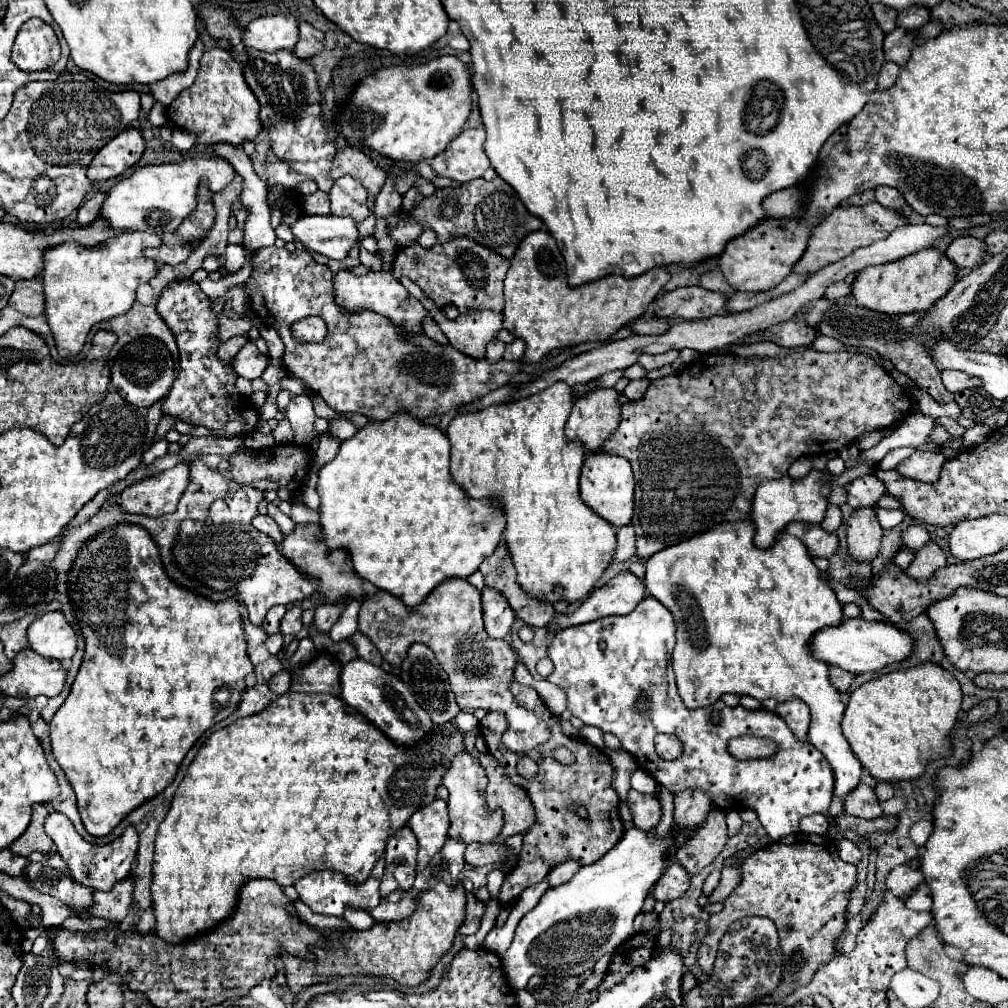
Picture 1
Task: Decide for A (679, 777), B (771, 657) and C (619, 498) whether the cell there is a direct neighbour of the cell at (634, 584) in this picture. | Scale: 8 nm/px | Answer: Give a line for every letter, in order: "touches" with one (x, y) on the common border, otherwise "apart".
A: touches (603, 617)
B: touches (644, 587)
C: apart

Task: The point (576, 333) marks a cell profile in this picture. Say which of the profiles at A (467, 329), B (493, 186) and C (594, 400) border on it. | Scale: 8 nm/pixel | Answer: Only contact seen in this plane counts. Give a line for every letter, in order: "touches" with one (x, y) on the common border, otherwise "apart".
A: touches (502, 320)
B: touches (523, 239)
C: apart

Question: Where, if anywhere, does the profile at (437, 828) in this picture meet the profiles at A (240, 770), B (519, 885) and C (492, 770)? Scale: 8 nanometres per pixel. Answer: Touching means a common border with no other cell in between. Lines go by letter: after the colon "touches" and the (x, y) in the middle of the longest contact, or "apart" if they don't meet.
A: touches (419, 809)
B: apart
C: apart

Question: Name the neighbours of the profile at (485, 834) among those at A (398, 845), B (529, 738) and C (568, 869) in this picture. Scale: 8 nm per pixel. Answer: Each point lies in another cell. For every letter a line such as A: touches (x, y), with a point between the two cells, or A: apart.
A: apart
B: apart
C: apart

